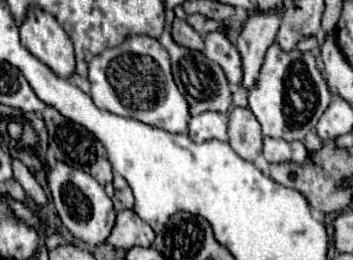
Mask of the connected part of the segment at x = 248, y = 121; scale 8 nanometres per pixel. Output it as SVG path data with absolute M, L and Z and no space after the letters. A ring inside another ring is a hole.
M232 109L228 119L230 147L246 161L254 161L262 153L262 129L250 109Z

